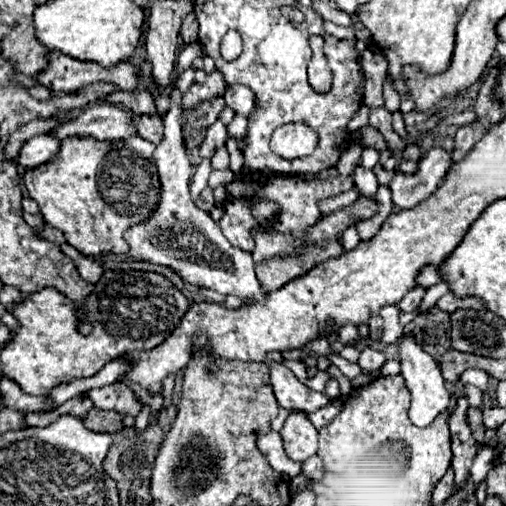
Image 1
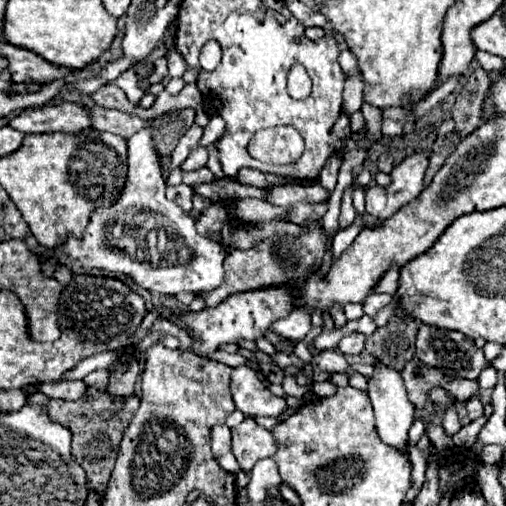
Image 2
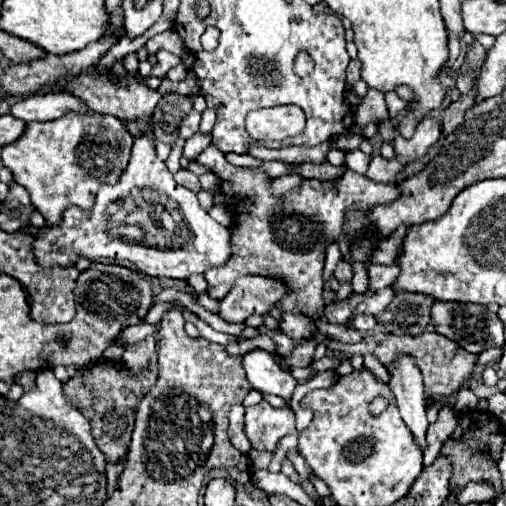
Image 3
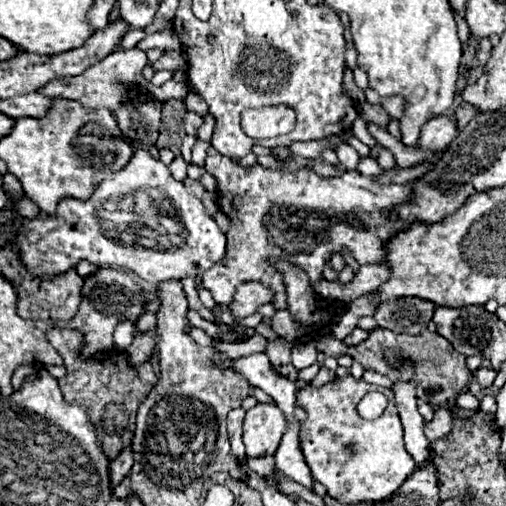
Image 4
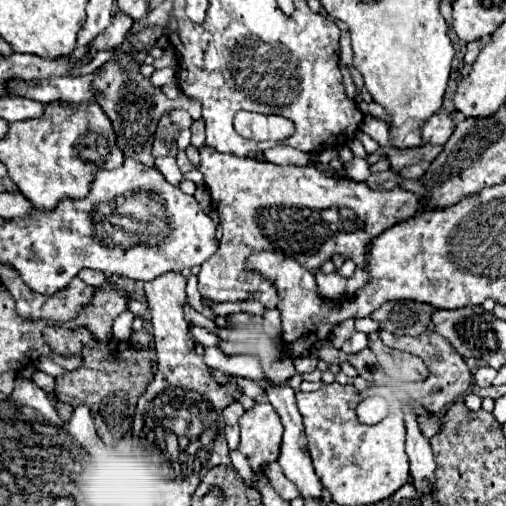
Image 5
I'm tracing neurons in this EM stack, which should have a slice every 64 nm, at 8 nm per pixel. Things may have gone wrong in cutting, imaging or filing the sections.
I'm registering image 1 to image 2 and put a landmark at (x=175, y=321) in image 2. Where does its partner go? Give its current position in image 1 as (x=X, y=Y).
(x=212, y=321)

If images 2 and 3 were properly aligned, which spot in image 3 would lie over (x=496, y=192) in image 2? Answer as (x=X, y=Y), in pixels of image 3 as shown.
(x=505, y=157)

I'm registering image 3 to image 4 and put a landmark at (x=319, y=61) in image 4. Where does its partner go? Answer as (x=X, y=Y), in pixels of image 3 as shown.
(x=321, y=68)

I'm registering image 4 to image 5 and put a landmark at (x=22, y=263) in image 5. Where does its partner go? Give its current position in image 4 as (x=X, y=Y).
(x=20, y=258)

